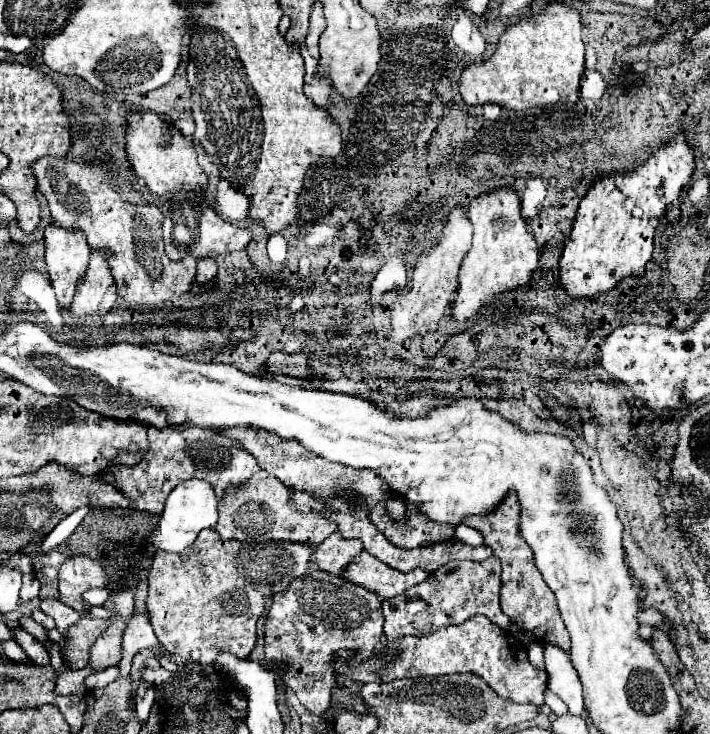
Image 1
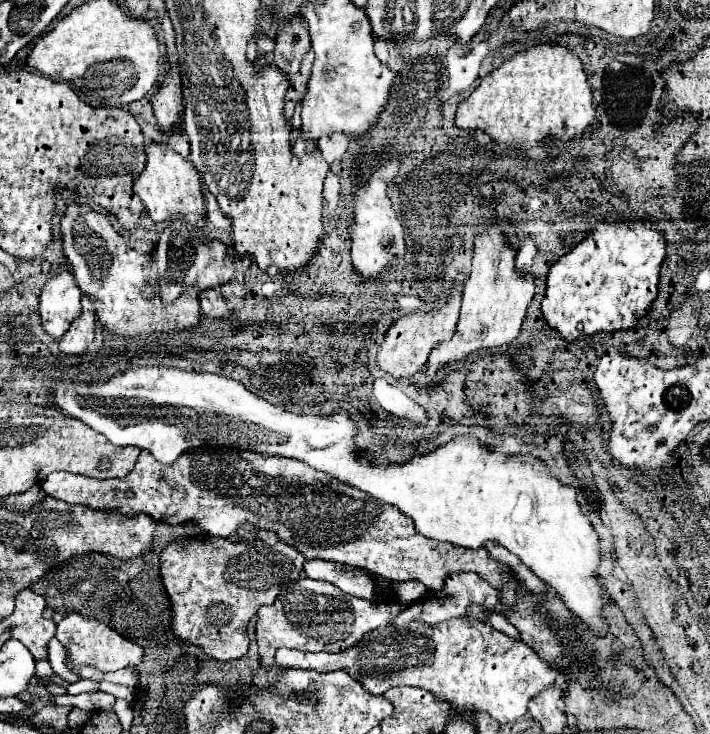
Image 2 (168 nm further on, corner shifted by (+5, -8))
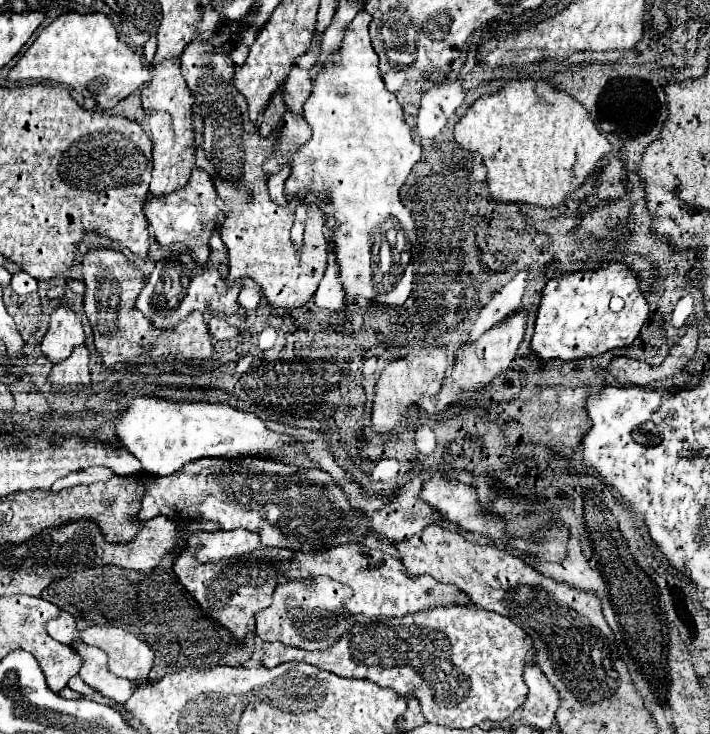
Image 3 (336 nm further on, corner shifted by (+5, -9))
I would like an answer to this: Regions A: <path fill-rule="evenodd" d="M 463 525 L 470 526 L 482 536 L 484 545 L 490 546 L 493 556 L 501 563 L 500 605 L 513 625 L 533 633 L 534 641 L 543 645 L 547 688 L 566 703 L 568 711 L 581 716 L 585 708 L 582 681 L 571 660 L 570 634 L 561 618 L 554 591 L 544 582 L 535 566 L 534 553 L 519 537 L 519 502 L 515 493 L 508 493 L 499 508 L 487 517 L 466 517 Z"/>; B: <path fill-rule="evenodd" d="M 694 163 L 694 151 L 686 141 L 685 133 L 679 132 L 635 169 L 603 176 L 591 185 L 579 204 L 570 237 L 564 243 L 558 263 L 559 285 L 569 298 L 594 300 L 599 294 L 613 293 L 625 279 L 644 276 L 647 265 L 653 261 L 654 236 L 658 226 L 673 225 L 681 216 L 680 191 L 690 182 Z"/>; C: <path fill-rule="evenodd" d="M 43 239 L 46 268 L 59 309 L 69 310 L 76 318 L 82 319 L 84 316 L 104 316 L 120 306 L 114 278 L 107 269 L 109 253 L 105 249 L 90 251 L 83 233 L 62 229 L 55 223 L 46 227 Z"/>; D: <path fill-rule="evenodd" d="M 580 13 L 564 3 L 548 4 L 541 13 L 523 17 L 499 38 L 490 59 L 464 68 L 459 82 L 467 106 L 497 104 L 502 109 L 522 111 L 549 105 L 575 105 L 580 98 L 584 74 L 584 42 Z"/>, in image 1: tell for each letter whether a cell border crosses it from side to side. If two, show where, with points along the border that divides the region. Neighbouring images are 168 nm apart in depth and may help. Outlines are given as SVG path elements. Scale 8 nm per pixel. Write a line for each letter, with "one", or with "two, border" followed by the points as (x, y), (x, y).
A: two, border (543, 645), (547, 642), (552, 642), (568, 651)
B: one
C: two, border (91, 251), (86, 271), (76, 286), (69, 310)
D: one

